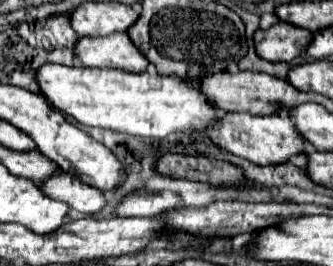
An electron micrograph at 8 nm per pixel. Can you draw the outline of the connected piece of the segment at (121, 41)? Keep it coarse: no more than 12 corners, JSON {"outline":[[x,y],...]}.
{"outline":[[127,34],[79,38],[83,66],[143,72],[147,58]]}

